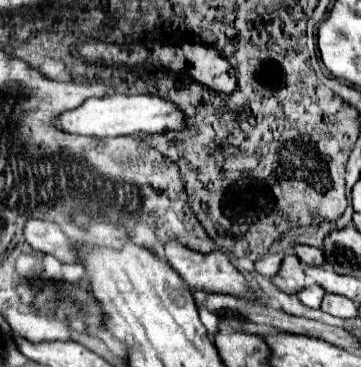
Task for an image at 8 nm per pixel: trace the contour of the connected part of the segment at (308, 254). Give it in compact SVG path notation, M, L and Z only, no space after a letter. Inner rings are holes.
M296 246L294 250L296 250L298 258L300 258L304 264L308 264L308 266L316 266L316 268L318 268L318 266L324 266L324 262L326 262L322 248L312 248L312 246Z

